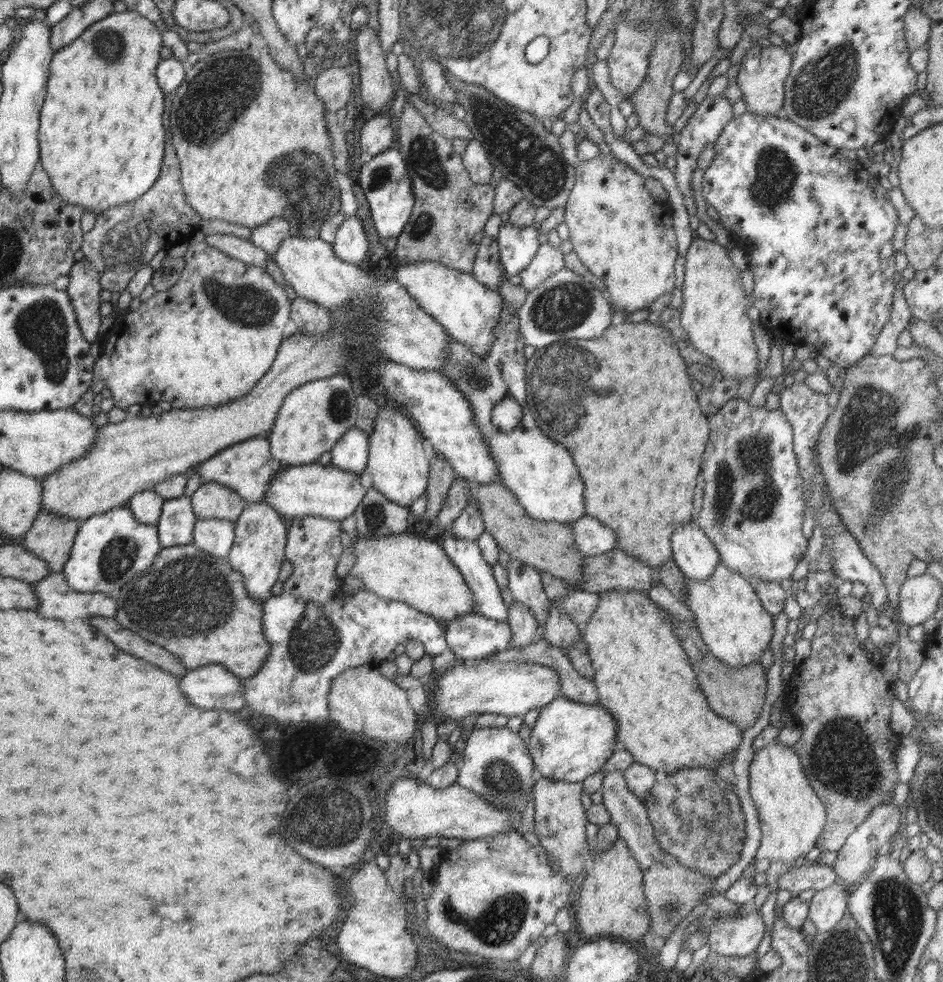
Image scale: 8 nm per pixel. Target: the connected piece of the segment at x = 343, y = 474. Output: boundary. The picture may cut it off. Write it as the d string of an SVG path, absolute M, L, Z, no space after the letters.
M318 462L295 466L284 465L269 484L264 504L284 517L316 516L343 521L356 513L356 508L364 499L367 484L366 477L340 470L331 463L327 466L322 466Z

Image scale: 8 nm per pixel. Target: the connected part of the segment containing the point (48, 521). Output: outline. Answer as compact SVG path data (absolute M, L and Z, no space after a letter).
M41 510L24 536L23 547L46 562L50 571L60 573L70 558L80 522Z

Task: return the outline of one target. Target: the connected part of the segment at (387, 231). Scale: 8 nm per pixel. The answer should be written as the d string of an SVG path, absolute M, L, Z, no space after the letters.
M393 147L382 154L366 158L358 179L370 205L376 232L382 238L396 238L409 221L415 201L411 178L401 152Z

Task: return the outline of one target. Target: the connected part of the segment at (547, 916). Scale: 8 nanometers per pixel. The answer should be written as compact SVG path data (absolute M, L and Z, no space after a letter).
M516 831L464 840L456 848L443 851L438 870L433 870L432 874L433 892L426 900L426 928L452 950L515 964L526 948L542 936L546 926L554 924L556 913L564 907L570 894L571 880L564 872L552 870L549 859L542 845L531 845Z

